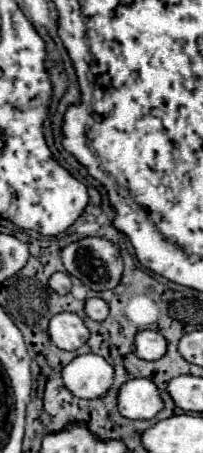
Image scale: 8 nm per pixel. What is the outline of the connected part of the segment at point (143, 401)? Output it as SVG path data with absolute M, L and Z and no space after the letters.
M132 378L120 386L118 410L122 416L136 420L152 420L162 408L164 402L154 382L146 378Z

